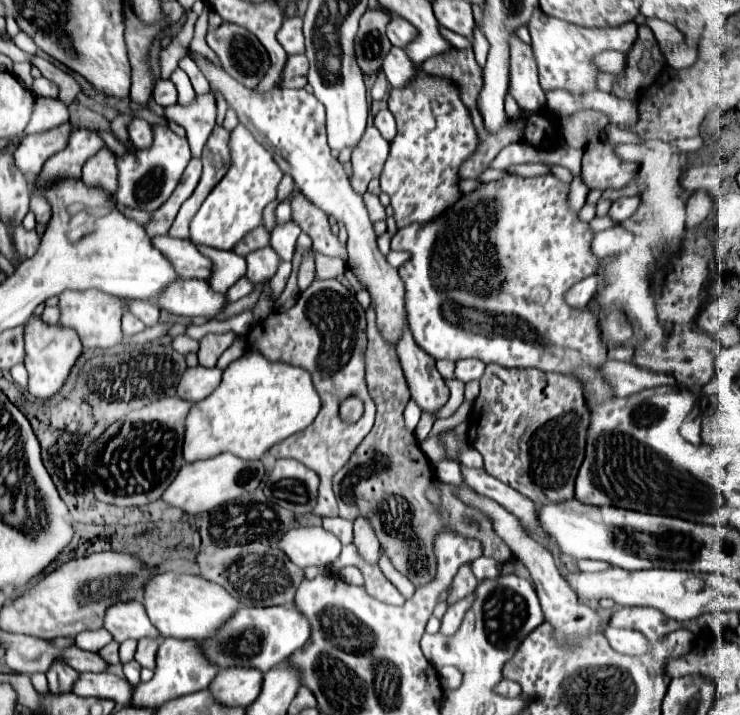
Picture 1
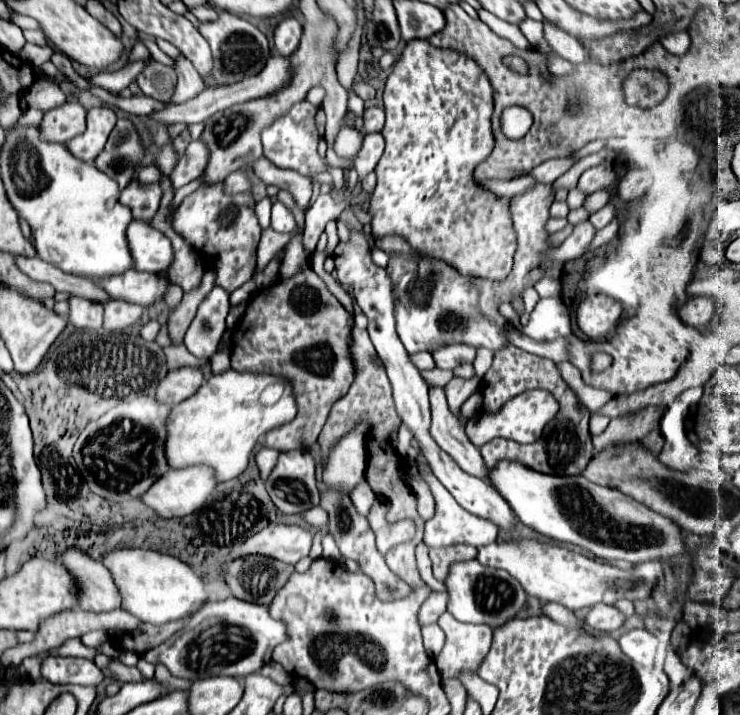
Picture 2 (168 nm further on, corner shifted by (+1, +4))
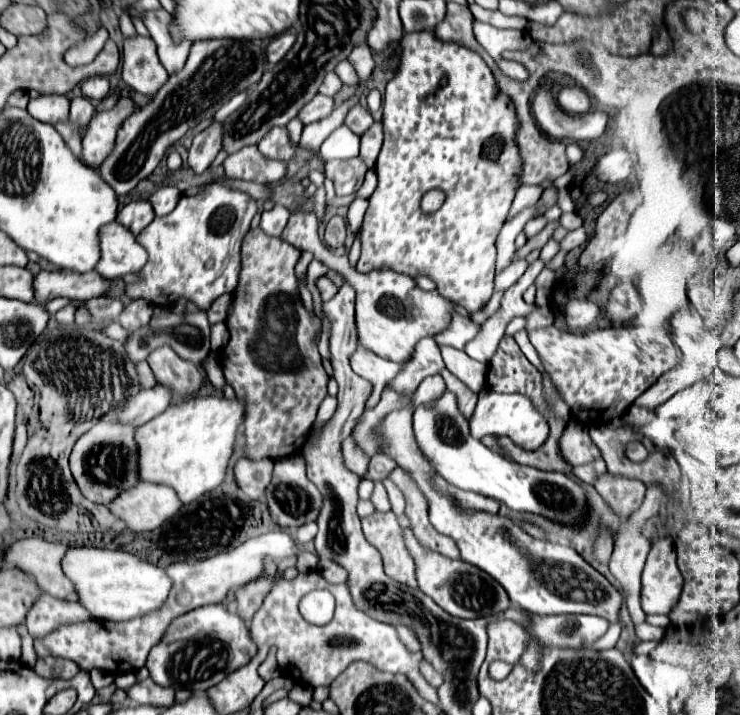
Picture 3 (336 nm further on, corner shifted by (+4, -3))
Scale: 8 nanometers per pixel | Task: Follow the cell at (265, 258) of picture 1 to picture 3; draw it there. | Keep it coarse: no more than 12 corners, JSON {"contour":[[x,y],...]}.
{"contour":[[189,187],[137,241],[127,285],[163,307],[233,293],[257,213],[243,191]]}

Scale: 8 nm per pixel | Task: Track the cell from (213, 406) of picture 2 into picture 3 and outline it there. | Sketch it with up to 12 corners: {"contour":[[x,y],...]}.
{"contour":[[197,395],[139,427],[143,481],[225,481],[245,401]]}

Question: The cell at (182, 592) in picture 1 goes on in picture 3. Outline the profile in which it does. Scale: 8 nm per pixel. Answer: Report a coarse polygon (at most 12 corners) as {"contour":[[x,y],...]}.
{"contour":[[71,547],[63,571],[101,621],[163,607],[165,569],[127,551]]}

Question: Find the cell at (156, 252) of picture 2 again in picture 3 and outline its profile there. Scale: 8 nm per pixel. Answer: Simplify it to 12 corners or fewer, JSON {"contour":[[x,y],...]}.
{"contour":[[117,221],[103,229],[103,277],[137,273],[149,259]]}

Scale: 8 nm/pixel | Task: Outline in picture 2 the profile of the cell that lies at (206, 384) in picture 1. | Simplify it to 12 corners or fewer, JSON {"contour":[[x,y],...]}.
{"contour":[[198,368],[170,370],[156,398],[170,406],[190,398],[204,382]]}

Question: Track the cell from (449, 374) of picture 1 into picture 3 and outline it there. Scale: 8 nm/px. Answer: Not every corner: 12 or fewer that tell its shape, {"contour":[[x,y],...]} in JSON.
{"contour":[[359,345],[351,369],[373,385],[365,405],[379,402],[381,391],[403,363],[383,359]]}

